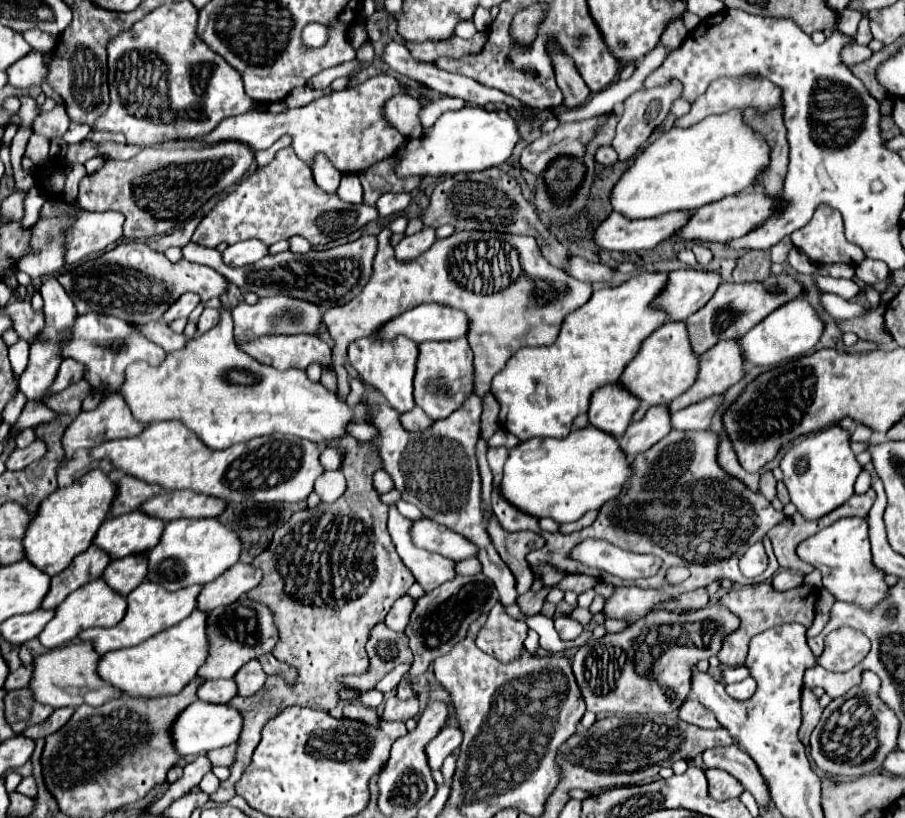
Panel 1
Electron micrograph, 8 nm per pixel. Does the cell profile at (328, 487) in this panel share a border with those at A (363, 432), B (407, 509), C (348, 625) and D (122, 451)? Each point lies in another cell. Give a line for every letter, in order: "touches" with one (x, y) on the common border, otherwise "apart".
A: apart
B: apart
C: touches (344, 490)
D: touches (316, 480)

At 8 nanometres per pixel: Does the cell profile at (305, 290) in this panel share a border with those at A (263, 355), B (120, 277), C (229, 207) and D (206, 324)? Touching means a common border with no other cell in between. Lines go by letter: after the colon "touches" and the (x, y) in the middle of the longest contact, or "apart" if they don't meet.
A: apart
B: touches (206, 265)
C: touches (202, 245)
D: apart

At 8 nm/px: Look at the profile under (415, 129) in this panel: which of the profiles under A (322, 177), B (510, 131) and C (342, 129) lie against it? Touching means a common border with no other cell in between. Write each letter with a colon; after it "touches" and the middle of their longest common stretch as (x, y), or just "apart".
A: apart
B: touches (417, 137)
C: touches (386, 116)

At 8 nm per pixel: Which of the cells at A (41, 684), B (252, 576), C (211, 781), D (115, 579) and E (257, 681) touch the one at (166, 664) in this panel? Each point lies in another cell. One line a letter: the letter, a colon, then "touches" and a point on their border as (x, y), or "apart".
A: touches (105, 678)
B: touches (201, 609)
C: apart
D: apart
E: apart

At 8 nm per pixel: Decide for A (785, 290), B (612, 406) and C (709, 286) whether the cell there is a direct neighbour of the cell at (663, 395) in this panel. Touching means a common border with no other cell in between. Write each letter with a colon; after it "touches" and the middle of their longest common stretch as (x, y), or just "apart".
A: touches (690, 340)
B: touches (630, 391)
C: touches (676, 320)

